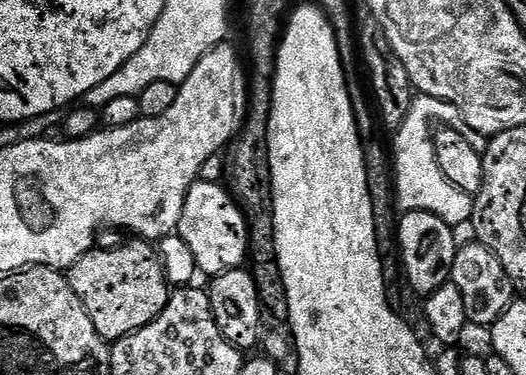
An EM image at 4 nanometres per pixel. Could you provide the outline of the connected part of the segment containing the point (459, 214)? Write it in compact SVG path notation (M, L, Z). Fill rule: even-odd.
M426 94L414 97L411 112L407 112L407 120L403 120L403 124L395 132L394 138L397 139L394 140L393 146L391 142L391 162L395 167L395 202L402 211L418 210L439 216L439 220L453 227L455 246L461 249L477 241L475 224L472 220L473 198L459 192L459 188L455 188L455 184L451 184L447 176L443 176L435 160L433 147L435 124L460 127L462 120L459 108L455 108L450 102Z

